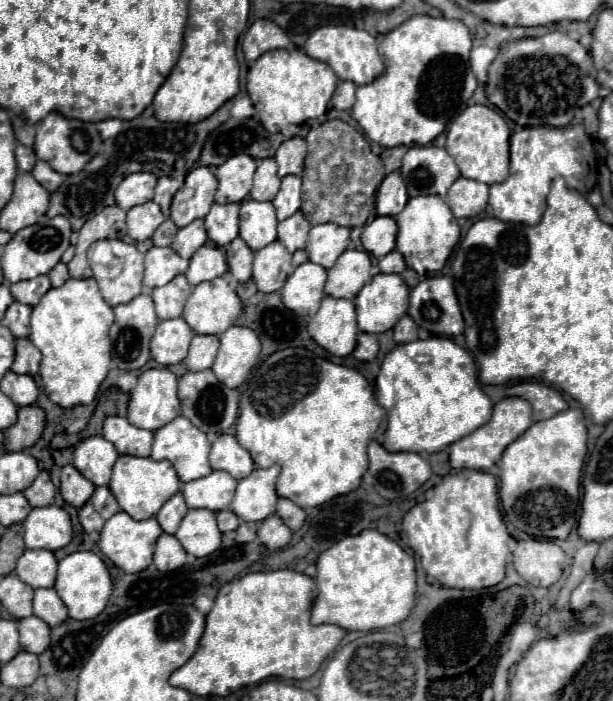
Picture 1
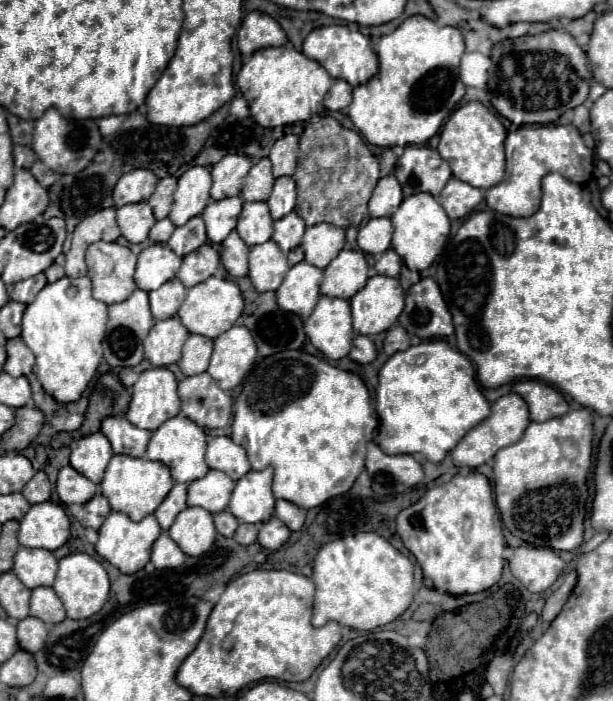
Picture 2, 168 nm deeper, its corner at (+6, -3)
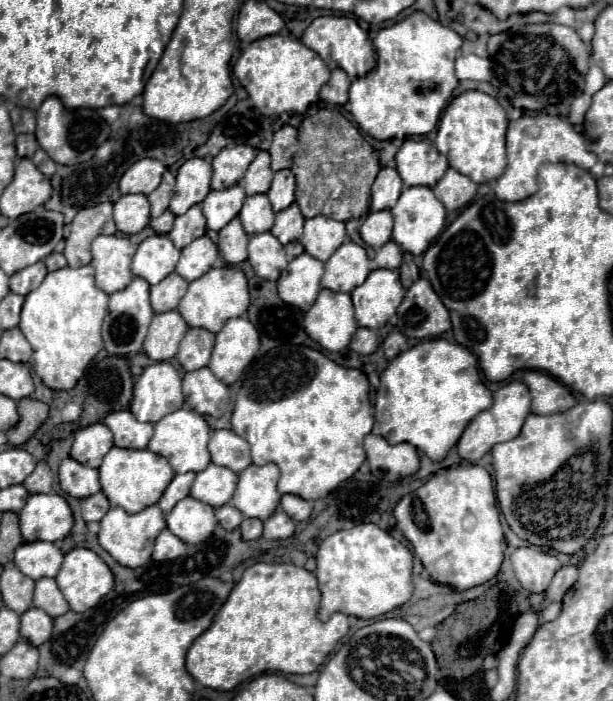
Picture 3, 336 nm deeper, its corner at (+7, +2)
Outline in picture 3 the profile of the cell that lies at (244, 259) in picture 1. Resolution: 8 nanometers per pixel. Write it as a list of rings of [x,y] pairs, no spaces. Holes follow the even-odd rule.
[[[235,217],[219,231],[219,241],[217,241],[219,253],[229,265],[237,265],[247,259],[247,243],[249,243],[249,235],[245,233],[239,217]]]

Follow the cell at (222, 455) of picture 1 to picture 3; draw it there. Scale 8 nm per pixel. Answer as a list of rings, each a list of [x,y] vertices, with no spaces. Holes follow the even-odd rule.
[[[219,429],[211,433],[209,453],[215,465],[229,467],[235,473],[241,473],[245,467],[251,465],[249,443],[231,429]]]

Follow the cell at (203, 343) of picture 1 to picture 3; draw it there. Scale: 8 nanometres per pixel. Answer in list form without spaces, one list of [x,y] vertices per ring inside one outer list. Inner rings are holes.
[[[189,329],[179,345],[177,361],[185,371],[201,369],[209,365],[215,335],[207,329]]]

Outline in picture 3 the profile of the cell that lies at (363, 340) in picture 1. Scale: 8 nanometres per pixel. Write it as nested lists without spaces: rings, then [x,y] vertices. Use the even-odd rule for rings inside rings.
[[[359,327],[357,333],[353,335],[349,347],[359,355],[371,355],[377,349],[377,335],[371,329]]]

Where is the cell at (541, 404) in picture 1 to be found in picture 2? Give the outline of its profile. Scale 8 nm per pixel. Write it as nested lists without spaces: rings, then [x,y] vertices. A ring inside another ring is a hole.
[[[520,380],[512,386],[512,392],[524,398],[530,408],[532,422],[546,422],[568,412],[568,402],[564,400],[564,396],[544,382]]]

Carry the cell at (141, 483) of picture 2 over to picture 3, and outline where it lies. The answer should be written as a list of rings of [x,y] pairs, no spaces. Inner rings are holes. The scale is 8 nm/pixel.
[[[113,447],[103,457],[103,463],[99,467],[101,489],[107,495],[109,503],[125,509],[127,513],[139,513],[141,509],[155,505],[161,499],[161,495],[167,489],[173,475],[175,475],[175,471],[171,469],[169,461],[157,453],[151,453],[149,449],[135,451],[135,449]]]

